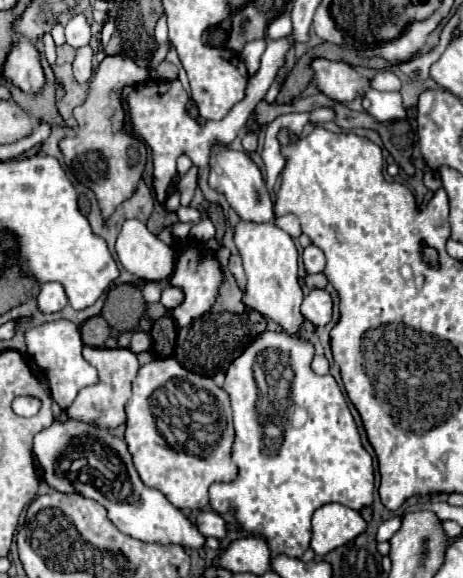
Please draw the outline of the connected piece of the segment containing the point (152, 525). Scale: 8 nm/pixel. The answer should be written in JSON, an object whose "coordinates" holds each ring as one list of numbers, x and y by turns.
{"coordinates":[[67,420,53,422,39,432,33,440,33,450,45,472,45,482,53,490,77,492,97,500,107,508,109,520,123,534,143,542,179,544,187,550,199,550,205,546,205,536,199,534,199,528,181,510,171,506,159,490,141,482,123,438,115,438,107,430,79,420]]}

